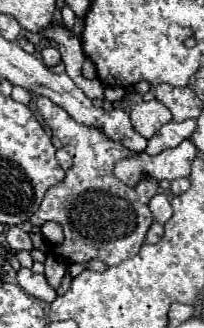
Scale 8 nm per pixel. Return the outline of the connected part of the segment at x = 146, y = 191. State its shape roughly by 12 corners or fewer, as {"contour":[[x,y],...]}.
{"contour":[[48,98],[38,112],[74,164],[30,218],[62,224],[108,266],[136,256],[158,180],[112,174],[134,156]]}

